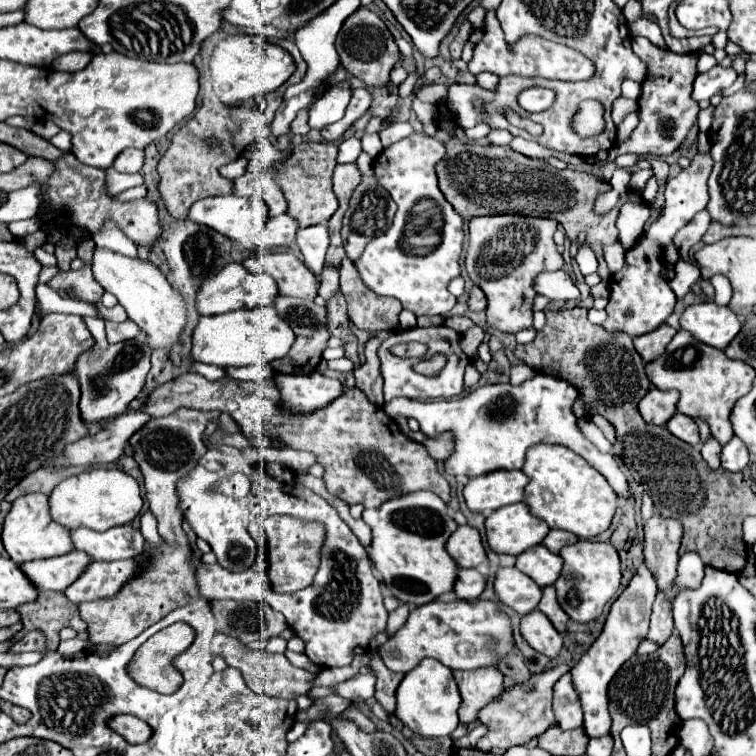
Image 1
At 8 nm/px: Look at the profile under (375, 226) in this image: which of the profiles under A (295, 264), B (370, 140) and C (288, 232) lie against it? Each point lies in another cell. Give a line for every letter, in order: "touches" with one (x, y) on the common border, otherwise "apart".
A: apart
B: touches (368, 153)
C: apart

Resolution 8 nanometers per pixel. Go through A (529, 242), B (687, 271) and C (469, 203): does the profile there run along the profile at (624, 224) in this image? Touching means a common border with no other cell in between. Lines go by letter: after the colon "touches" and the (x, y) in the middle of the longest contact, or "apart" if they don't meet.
A: apart
B: apart
C: touches (617, 227)

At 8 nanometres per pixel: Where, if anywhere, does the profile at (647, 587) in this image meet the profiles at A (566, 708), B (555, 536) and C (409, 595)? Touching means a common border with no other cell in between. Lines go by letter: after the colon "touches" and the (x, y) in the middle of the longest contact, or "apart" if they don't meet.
A: touches (578, 697)
B: apart
C: apart

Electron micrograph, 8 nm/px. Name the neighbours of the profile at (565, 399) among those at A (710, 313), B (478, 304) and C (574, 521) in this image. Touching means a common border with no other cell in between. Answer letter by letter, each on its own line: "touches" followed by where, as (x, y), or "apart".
A: apart
B: apart
C: touches (580, 456)

